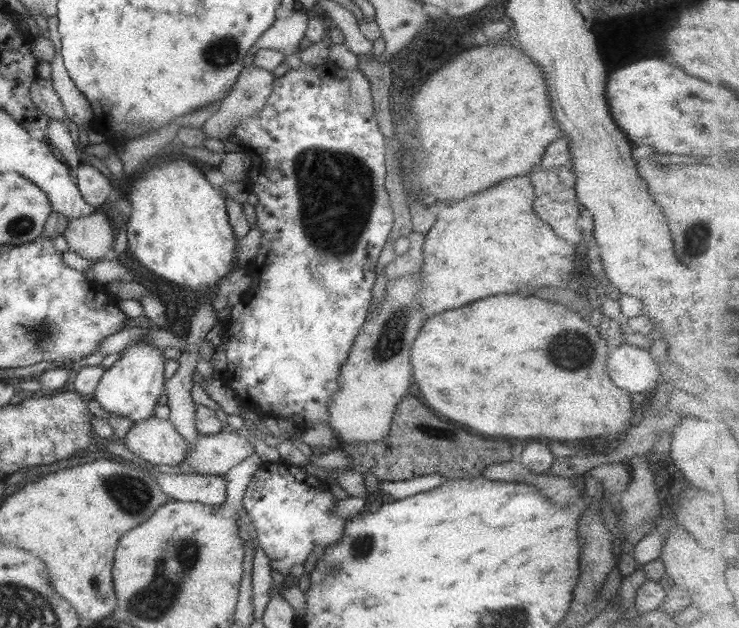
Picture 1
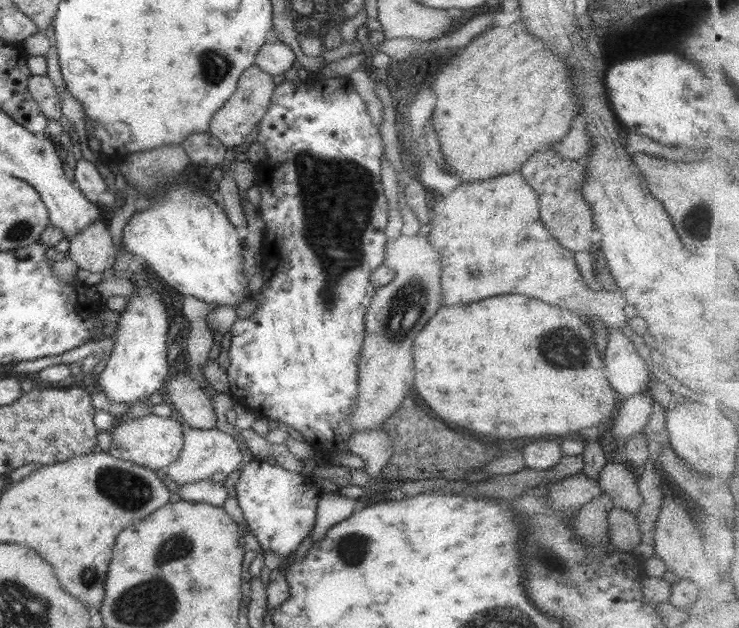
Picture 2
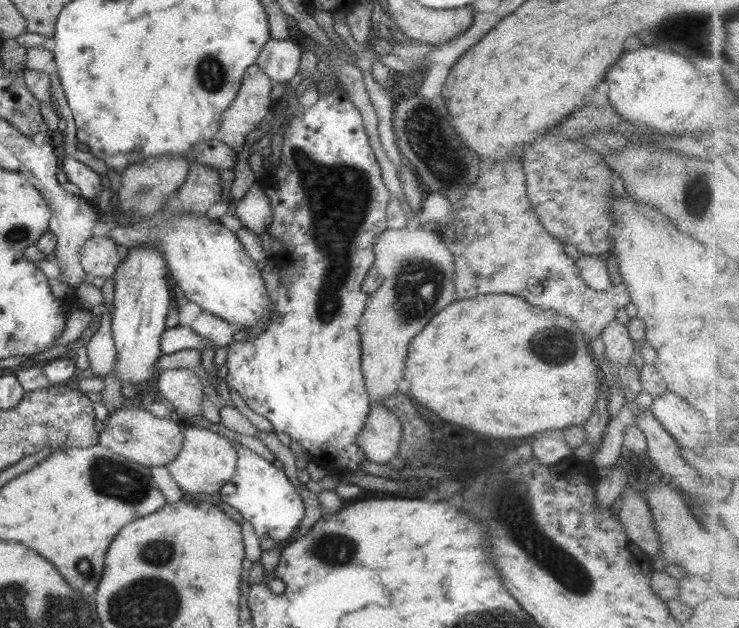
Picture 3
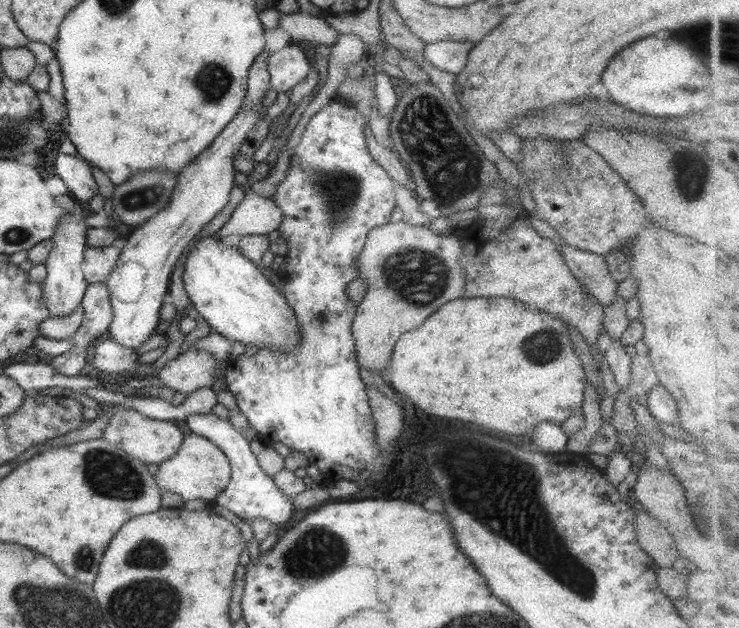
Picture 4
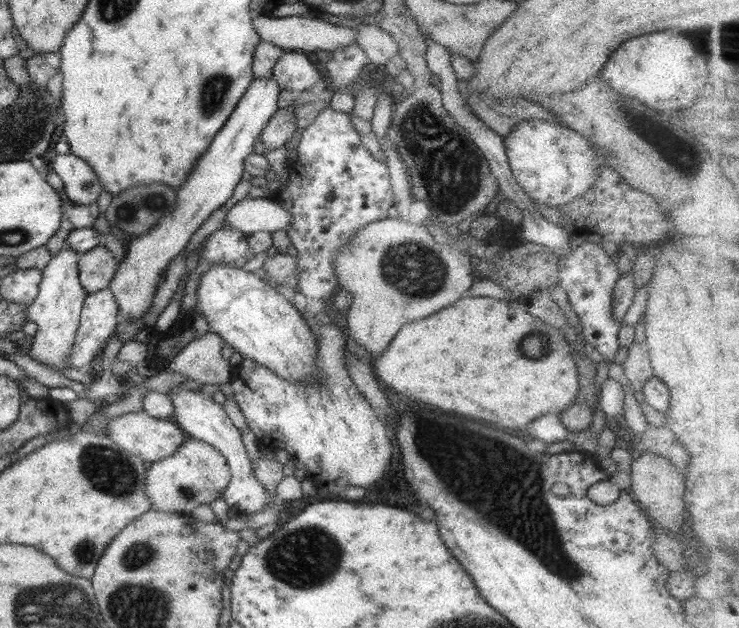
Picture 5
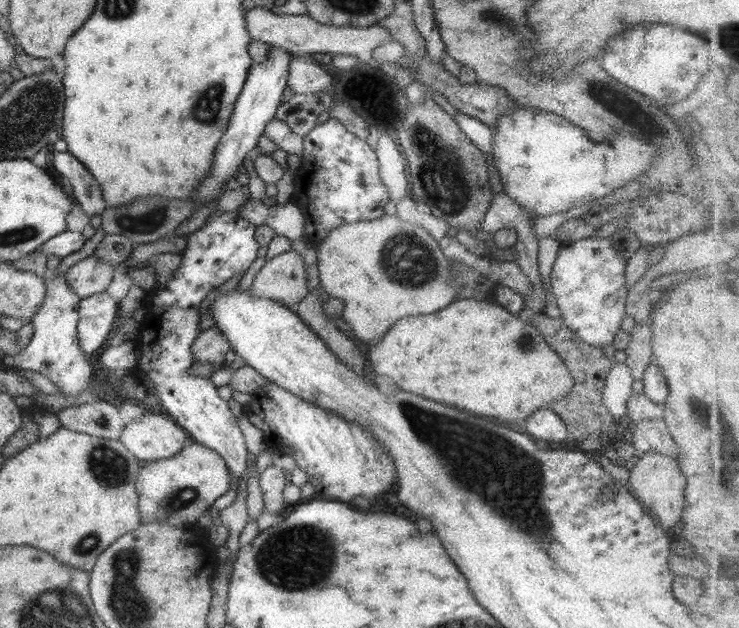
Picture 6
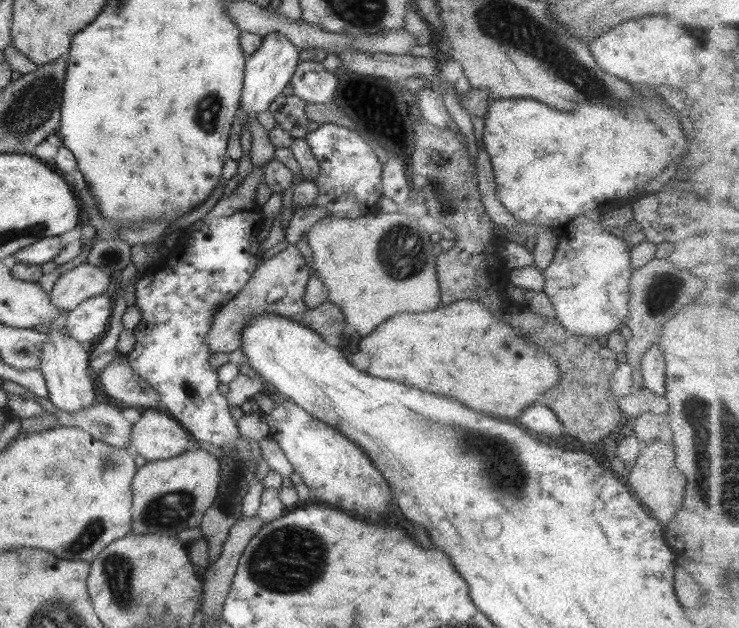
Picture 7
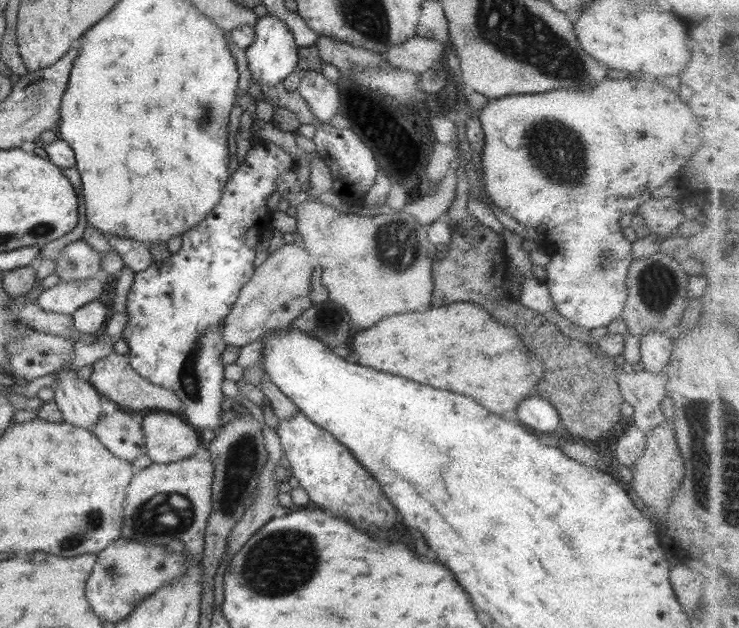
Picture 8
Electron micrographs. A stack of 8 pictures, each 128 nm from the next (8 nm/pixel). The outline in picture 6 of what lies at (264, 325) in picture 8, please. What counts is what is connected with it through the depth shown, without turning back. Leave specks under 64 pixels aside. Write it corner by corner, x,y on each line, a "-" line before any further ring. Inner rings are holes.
293,249
274,256
256,274
248,291
295,308
309,294
304,260
-
218,326
200,332
191,349
193,360
196,363
209,364
213,367
213,373
226,368
225,355
230,351
231,345

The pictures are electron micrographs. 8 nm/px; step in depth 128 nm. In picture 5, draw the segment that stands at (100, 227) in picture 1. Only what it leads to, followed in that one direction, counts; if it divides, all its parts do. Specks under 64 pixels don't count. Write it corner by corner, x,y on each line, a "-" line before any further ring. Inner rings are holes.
104,243
85,252
78,260
80,284
88,293
108,289
115,277
118,262

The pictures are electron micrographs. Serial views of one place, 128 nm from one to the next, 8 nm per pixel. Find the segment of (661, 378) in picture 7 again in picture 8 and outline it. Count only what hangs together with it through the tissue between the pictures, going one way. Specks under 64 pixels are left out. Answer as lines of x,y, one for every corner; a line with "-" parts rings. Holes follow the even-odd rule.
673,331
646,332
640,338
640,362
645,366
644,371
652,375
662,373
673,354

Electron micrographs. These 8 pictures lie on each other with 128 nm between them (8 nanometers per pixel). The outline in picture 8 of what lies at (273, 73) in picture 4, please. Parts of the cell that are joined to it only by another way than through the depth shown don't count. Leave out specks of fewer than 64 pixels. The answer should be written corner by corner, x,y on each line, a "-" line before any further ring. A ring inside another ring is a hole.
304,70
304,79
298,85
298,92
316,115
317,124
330,124
335,114
341,114
338,87
323,73

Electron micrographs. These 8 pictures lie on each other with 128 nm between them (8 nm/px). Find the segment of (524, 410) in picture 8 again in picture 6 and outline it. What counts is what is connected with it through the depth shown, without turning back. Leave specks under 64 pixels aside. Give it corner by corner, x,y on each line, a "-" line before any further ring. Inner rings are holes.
547,408
534,412
534,416
526,420
526,430
540,440
562,442
567,438
567,429
566,423
560,419
560,416

